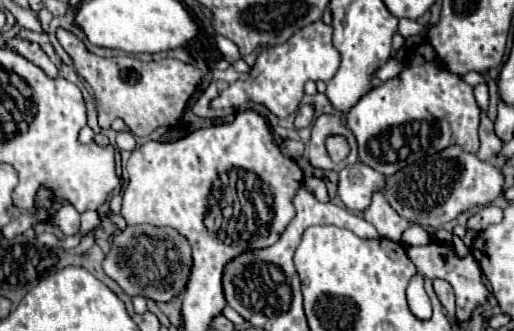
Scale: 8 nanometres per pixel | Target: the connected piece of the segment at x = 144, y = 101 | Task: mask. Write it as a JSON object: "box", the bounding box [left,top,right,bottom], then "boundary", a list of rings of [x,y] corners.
{"box":[57,27,203,137],"boundary":[[[59,27],[57,39],[71,55],[77,73],[91,85],[99,105],[99,125],[109,127],[115,119],[123,119],[129,131],[137,137],[147,137],[159,127],[173,127],[179,123],[187,101],[203,79],[199,67],[179,59],[161,59],[143,63],[135,57],[99,57],[87,51],[85,43],[69,43],[69,31]]]}

